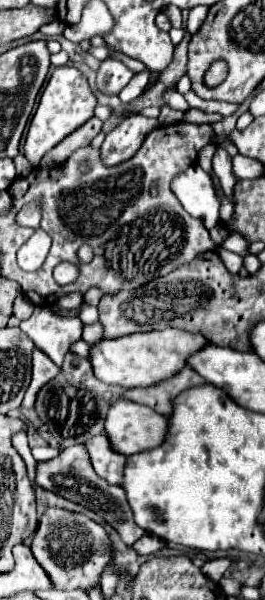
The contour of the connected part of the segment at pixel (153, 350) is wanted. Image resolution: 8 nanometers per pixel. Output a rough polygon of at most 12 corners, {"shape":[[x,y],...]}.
{"shape":[[179,328],[101,338],[95,378],[145,388],[207,346]]}

